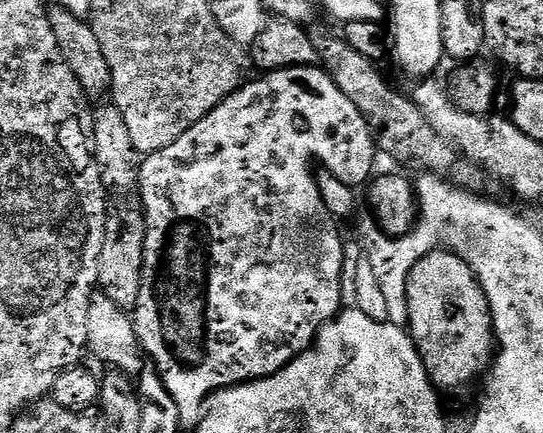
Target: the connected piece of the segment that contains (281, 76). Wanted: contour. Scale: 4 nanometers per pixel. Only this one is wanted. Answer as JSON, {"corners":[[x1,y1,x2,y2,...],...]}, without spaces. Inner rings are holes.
{"corners":[[292,66,291,68,283,68,282,70,270,70,262,73,261,78,257,78,254,82,246,81,234,94,229,94,216,108,212,110,207,116,203,116,203,120,199,120,191,128,187,128,187,132,183,132,183,136,179,136,179,140,175,140,175,144,171,144,167,148,163,148,159,152,148,155,143,162,143,178,145,182,140,187,141,200,139,206,145,216,146,238,145,238,145,268,142,272,142,288,139,292,139,298,135,307,135,313,132,315,133,326,137,329,137,341,141,343,141,349,146,355,149,354,152,363,156,366,158,373,161,375,163,384,171,396,178,400,186,400,185,398,201,398,201,400,208,399,209,395,214,390,226,390,228,386,242,386,245,382,254,382,260,378,271,376,275,372,279,372,287,364,291,364,291,360,298,358,303,351,307,349,310,344,317,339,317,331,321,329,325,323,330,322,332,318,336,318,339,311,342,309,341,303,341,273,345,270,345,246,341,243,341,234,337,231,338,223,330,218,327,208,323,204,323,196,319,196,319,188,317,187,317,180,315,177,315,165,313,166,313,158,318,158,321,164,329,158,329,153,332,152,337,159,331,163,332,169,338,175,344,177,345,182,351,188,357,188,360,184,361,178,357,175,357,169,360,168,361,162,357,158,341,158,345,154,345,150,341,147,341,141,345,138,345,118,328,102,327,99,321,98,321,90,317,87,317,82,313,79,313,66]]}

